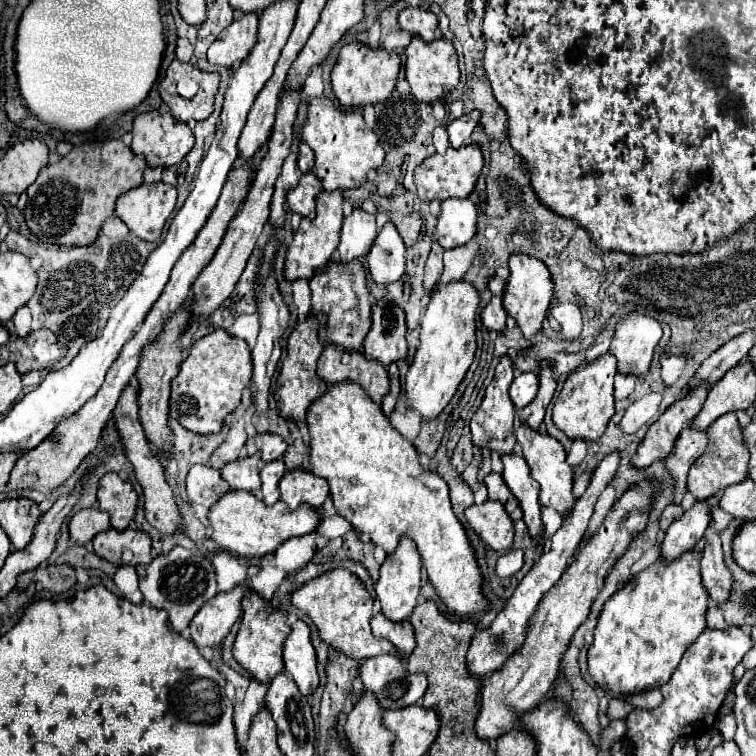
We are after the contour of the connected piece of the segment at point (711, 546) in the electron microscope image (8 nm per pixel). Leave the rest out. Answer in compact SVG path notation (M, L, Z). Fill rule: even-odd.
M713 522L709 524L709 528L705 530L703 536L703 558L701 558L701 576L703 576L703 584L711 596L711 600L715 604L721 604L729 598L729 590L731 590L731 572L723 562L723 552L721 552L721 538L719 532L715 530Z

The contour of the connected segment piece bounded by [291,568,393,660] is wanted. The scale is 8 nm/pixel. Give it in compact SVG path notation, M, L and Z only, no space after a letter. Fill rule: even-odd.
M335 568L309 580L307 584L303 584L291 594L291 604L303 610L313 620L313 624L319 630L319 638L323 642L327 642L329 646L337 648L339 652L343 652L353 660L367 660L373 656L393 652L393 646L387 640L373 636L369 626L373 598L365 590L365 586L359 582L359 578L349 570Z

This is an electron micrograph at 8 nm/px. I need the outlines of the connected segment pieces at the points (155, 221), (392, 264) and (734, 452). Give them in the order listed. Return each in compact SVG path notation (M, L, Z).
M155 182L141 184L119 196L115 214L129 226L133 234L147 242L157 242L161 230L175 210L177 188L171 184Z
M391 222L385 224L373 242L369 252L369 272L381 286L395 284L405 274L405 244Z
M729 412L721 418L717 418L709 428L709 446L701 458L691 466L689 478L687 478L687 490L697 498L697 500L707 500L719 490L725 490L727 486L735 482L743 482L747 478L747 462L749 462L749 450L743 440L743 430L737 422L735 412Z

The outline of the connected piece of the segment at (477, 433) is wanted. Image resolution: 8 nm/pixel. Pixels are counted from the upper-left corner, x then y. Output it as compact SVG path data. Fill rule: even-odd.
M505 356L501 358L499 366L495 368L495 378L493 382L487 386L485 390L485 398L481 402L481 406L477 408L477 412L471 418L471 434L473 434L473 444L477 448L487 448L487 450L495 450L501 454L513 454L513 448L517 444L517 438L513 434L513 418L515 418L515 408L513 402L509 398L509 386L513 382L513 364L511 360Z

